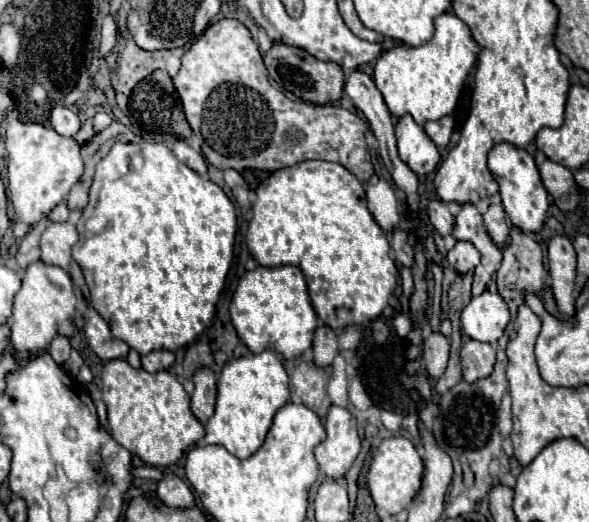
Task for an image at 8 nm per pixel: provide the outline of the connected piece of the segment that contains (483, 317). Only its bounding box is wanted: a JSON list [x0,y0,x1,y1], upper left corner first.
[461,291,509,341]

